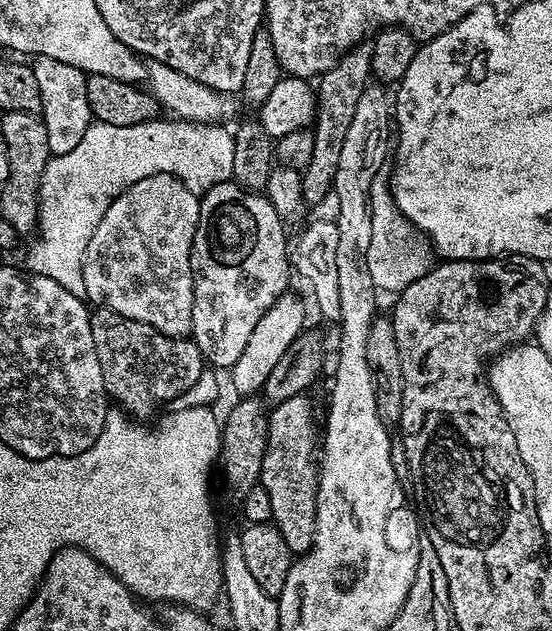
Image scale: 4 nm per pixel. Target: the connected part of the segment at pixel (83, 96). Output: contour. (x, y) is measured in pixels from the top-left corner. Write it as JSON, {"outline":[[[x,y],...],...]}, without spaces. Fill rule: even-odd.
{"outline":[[[51,56],[34,57],[31,65],[35,72],[35,81],[39,83],[41,109],[39,116],[47,128],[47,144],[50,155],[66,154],[83,140],[87,128],[94,121],[91,108],[87,104],[87,76],[63,60],[51,60]]]}

